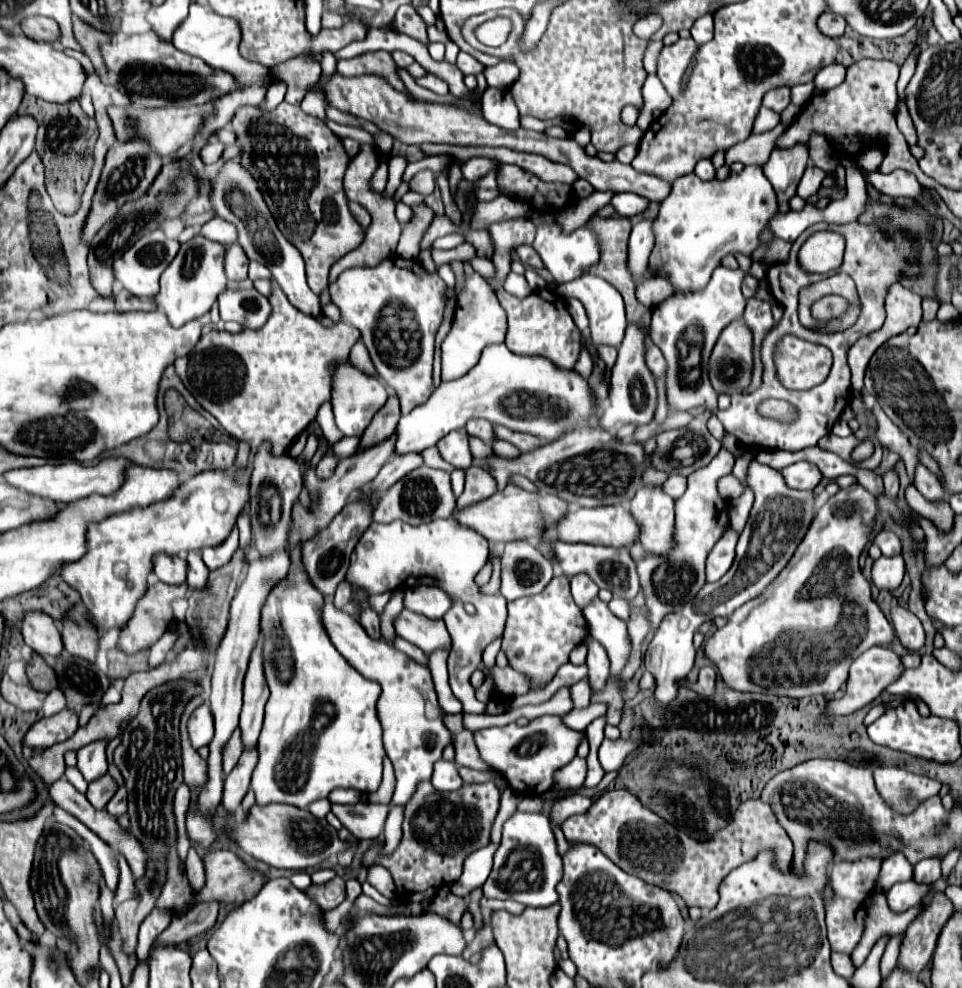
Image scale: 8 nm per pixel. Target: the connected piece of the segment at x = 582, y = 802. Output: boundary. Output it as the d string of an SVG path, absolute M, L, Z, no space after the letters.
M571 795L571 797L565 797L561 801L557 801L553 807L551 807L551 819L555 823L563 823L569 815L577 815L577 813L585 813L589 807L591 807L593 799L589 797L583 797L583 795Z

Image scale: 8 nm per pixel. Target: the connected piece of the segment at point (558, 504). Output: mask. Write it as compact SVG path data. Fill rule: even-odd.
M507 485L503 491L497 491L493 497L479 501L477 505L469 505L453 513L455 521L461 525L469 525L469 529L481 533L489 543L501 545L513 539L537 539L547 525L555 525L567 513L567 503L557 495L545 493L527 493L521 487Z

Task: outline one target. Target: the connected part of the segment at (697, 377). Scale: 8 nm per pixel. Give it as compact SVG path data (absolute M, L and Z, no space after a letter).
M717 267L709 285L693 293L677 293L659 303L653 309L651 321L651 341L663 351L667 359L667 401L673 409L693 409L705 407L711 413L717 413L717 393L709 383L709 355L721 329L731 321L743 317L747 299L741 293L743 271Z

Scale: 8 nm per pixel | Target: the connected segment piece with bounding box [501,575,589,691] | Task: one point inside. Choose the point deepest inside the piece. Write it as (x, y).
(542, 630)

